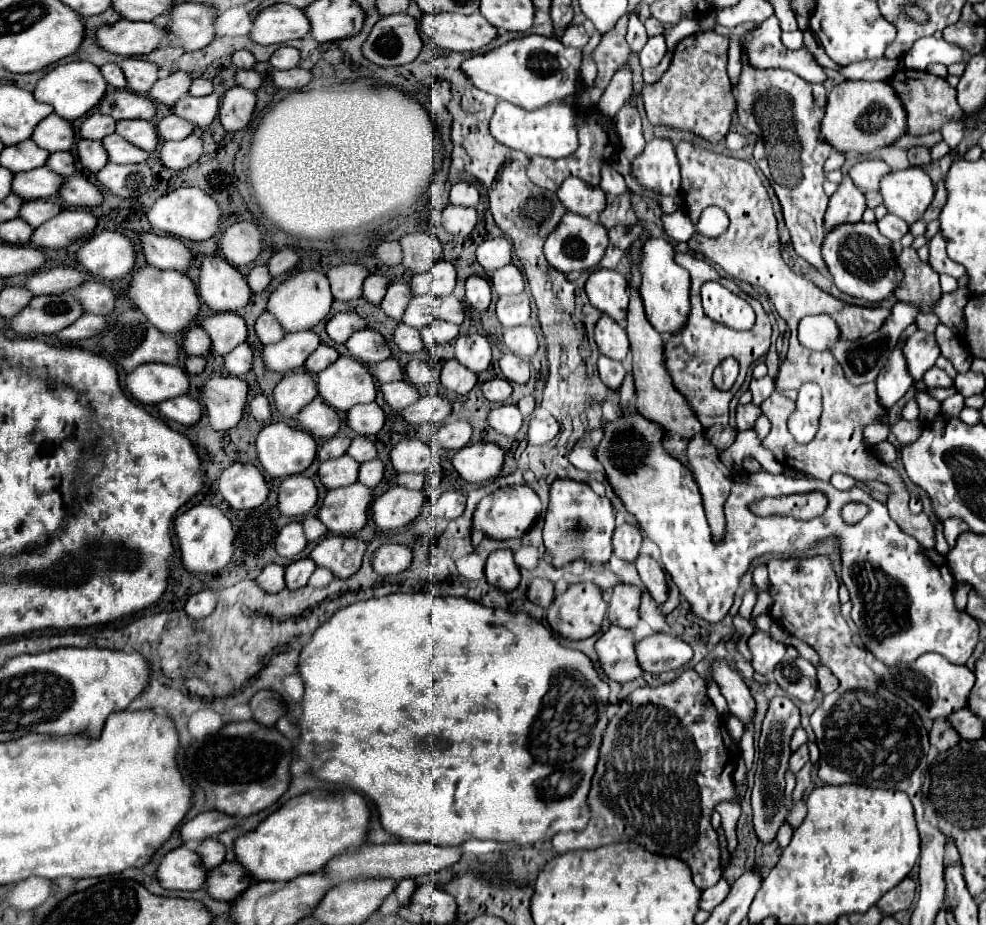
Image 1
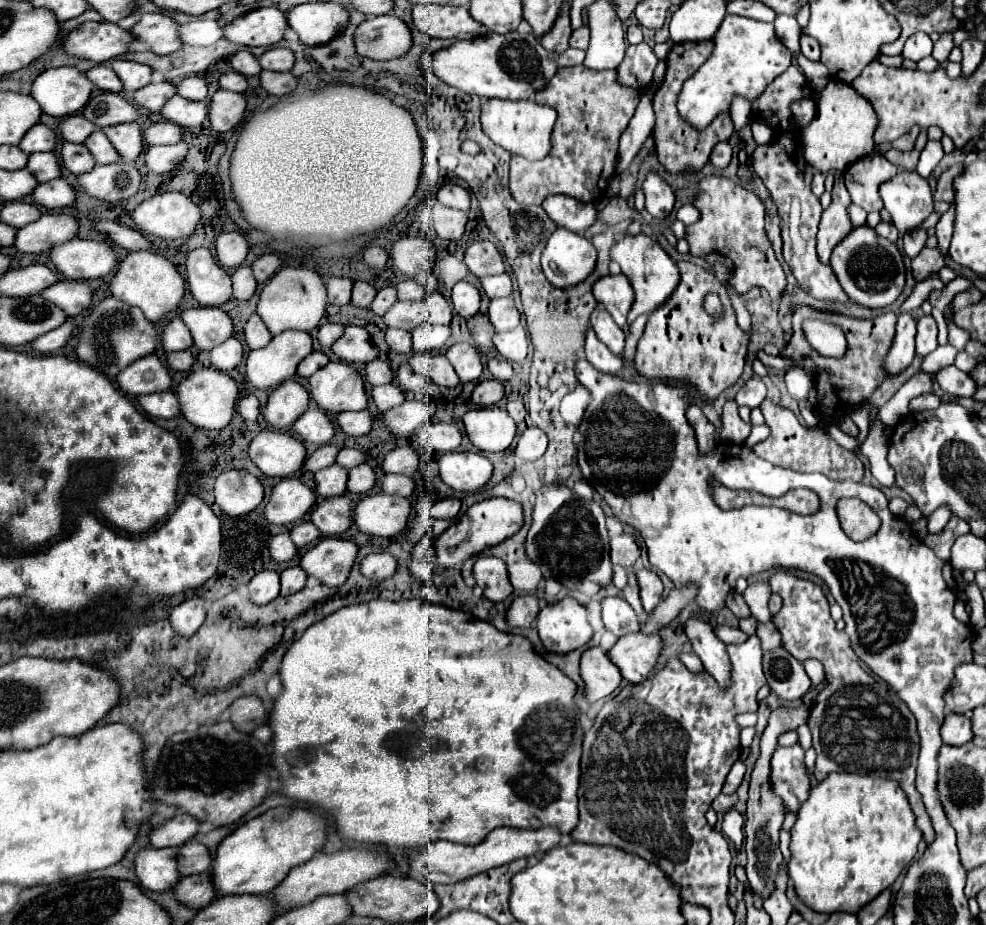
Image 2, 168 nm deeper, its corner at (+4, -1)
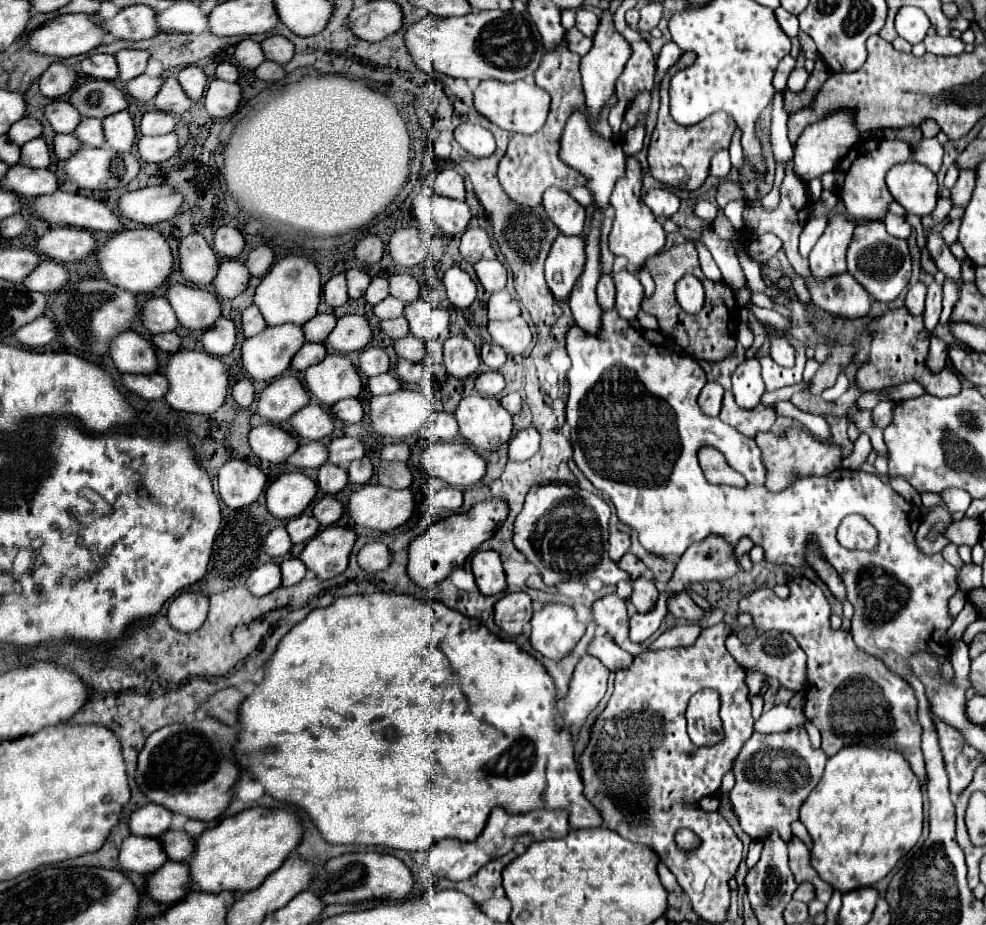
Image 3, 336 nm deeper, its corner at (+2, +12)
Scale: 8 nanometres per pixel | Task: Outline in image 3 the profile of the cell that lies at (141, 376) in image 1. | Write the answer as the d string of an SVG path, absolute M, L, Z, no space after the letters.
M124 331L124 335L118 335L114 339L110 357L120 373L152 375L158 371L154 345L136 331Z

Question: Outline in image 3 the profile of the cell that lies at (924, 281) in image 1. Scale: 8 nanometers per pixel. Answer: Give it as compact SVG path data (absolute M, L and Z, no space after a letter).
M960 219L948 223L948 225L940 231L940 235L942 235L942 239L944 239L944 243L946 243L948 247L952 247L952 245L956 243L956 239L958 239L958 227L960 227Z

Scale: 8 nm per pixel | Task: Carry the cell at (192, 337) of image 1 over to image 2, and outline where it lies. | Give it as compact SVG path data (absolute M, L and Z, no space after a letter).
M176 316L172 318L164 328L162 328L162 346L166 352L178 352L178 350L188 350L192 346L192 336L184 322Z

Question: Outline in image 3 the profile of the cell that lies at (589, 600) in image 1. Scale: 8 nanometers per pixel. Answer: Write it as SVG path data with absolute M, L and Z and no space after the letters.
M546 603L534 613L530 641L536 651L550 659L562 659L586 633L576 611L564 603Z

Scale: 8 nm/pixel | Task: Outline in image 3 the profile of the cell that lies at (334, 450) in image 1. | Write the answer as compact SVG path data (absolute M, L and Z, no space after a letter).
M322 441L304 443L298 447L296 453L292 453L288 457L288 463L292 463L294 467L300 467L300 469L306 469L306 467L318 469L326 461L328 461L328 447Z

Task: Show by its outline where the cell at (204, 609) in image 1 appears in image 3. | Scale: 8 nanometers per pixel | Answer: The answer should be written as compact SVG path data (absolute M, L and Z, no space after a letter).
M180 593L168 607L168 621L182 633L192 633L202 627L208 615L208 597L204 593Z

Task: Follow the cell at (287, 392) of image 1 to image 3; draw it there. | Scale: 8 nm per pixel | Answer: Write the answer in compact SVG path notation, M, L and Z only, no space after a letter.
M294 375L274 379L258 399L258 413L268 421L286 421L310 401L308 391Z

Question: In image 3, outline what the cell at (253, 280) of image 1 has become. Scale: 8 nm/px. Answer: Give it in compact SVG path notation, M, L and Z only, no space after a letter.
M238 259L224 261L220 265L216 279L214 279L214 287L216 287L218 297L232 299L232 297L240 295L248 287L248 279L250 279L248 267L242 261L238 261Z

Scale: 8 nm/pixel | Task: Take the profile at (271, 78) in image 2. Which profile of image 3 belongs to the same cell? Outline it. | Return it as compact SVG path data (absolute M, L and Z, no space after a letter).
M264 61L254 73L256 73L258 79L268 81L268 83L276 83L276 81L282 81L286 77L284 67L278 65L278 63L274 63L274 61Z

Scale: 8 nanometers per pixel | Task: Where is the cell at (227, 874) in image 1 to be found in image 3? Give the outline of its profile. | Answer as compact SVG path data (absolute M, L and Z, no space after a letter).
M164 863L164 867L148 877L148 895L164 905L178 903L194 889L188 863Z

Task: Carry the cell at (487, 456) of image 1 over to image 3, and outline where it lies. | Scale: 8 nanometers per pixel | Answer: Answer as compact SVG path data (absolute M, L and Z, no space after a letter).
M434 443L422 453L424 469L454 487L470 487L486 475L486 461L468 443Z

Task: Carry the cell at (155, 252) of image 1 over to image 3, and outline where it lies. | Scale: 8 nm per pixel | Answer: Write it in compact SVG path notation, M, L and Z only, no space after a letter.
M64 191L36 197L34 213L48 223L64 223L90 231L116 233L124 229L122 219L102 201Z

